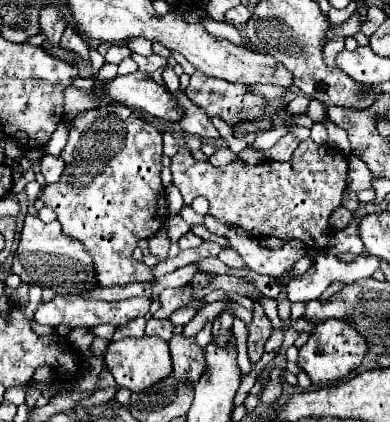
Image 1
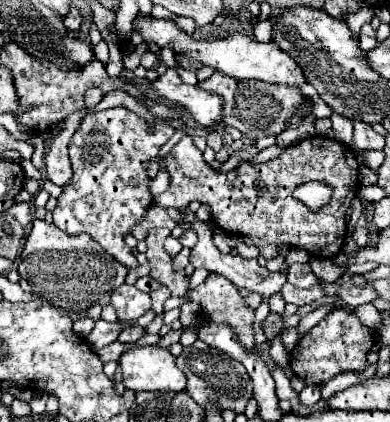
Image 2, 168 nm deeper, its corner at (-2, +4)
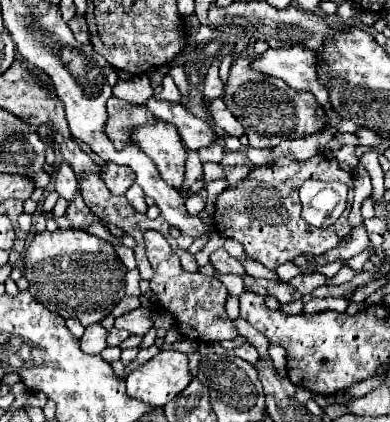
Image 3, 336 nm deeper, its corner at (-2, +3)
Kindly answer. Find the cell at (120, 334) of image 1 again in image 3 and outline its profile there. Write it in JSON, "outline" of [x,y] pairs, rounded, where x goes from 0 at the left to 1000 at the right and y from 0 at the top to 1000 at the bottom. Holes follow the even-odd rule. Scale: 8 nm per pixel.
{"outline":[[[233,768],[208,796],[208,829],[223,839],[259,839],[274,825],[274,782],[259,768]]]}

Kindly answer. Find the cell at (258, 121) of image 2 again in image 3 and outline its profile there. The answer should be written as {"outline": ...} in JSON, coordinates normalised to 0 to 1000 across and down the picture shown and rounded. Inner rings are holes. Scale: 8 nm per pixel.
{"outline":[[[613,133],[587,171],[572,213],[572,242],[592,261],[592,270],[623,294],[628,318],[638,322],[638,341],[649,351],[695,351],[710,346],[721,332],[792,322],[833,303],[833,265],[813,246],[803,223],[762,218],[741,209],[726,190],[664,175],[633,156],[644,137]]]}

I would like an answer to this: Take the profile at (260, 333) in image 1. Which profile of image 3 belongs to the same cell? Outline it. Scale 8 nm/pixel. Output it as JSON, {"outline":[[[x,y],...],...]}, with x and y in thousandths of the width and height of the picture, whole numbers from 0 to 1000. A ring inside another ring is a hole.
{"outline":[[[377,545],[372,555],[372,592],[377,611],[392,635],[387,687],[408,701],[408,716],[423,735],[433,735],[449,758],[454,777],[474,801],[521,806],[521,810],[567,810],[567,806],[603,806],[613,796],[603,763],[577,739],[582,687],[572,673],[546,654],[521,654],[515,645],[479,645],[464,635],[459,611],[433,597],[438,583],[403,545]]]}

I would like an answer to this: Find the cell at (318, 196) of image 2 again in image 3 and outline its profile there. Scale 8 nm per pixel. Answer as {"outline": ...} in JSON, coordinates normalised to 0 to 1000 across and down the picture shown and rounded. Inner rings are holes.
{"outline":[[[787,427],[767,445],[767,464],[777,483],[777,521],[808,540],[838,540],[885,498],[890,441],[874,431]]]}

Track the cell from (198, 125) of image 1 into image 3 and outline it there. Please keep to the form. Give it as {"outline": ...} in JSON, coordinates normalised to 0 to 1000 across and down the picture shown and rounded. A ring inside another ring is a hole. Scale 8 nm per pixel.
{"outline":[[[546,336],[526,351],[510,355],[510,370],[515,370],[515,384],[567,384],[567,374],[577,370],[577,351],[567,346],[567,336]]]}

